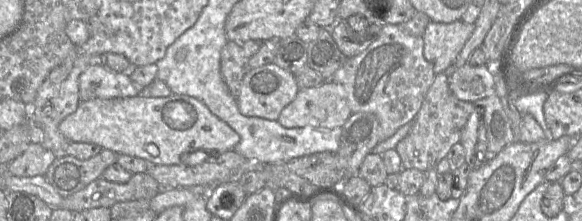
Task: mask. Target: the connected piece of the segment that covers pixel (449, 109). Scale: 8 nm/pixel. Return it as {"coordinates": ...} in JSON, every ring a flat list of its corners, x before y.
{"coordinates":[[446,73,436,74,419,112,411,122,409,133,395,147,404,169,417,169,425,173,419,195,429,197,435,193,439,176,435,166,447,156,452,145,460,142,461,132,474,109,473,102,462,101,452,94]]}

